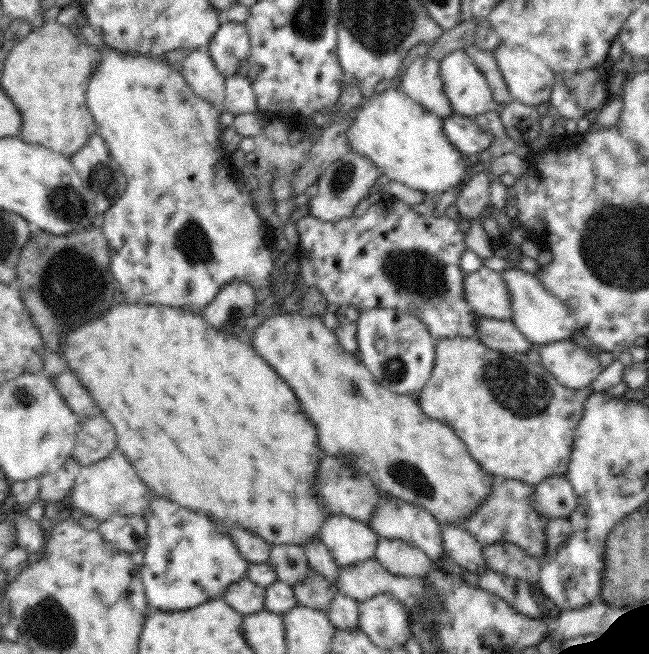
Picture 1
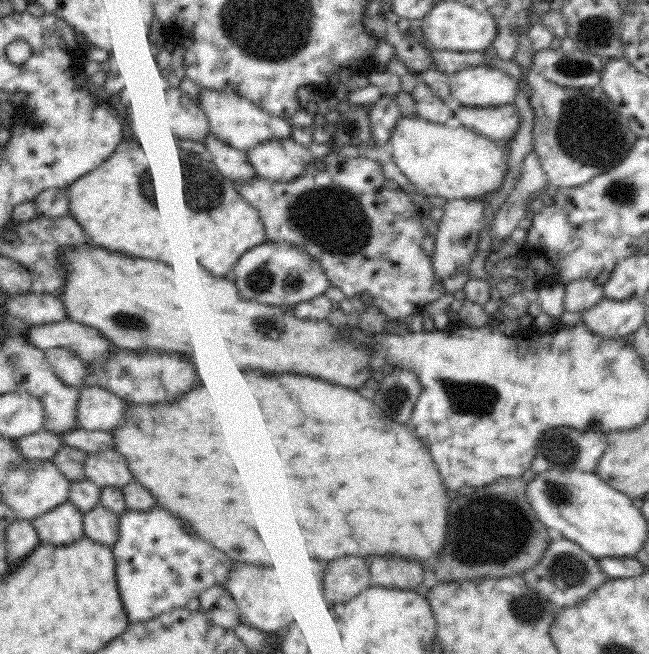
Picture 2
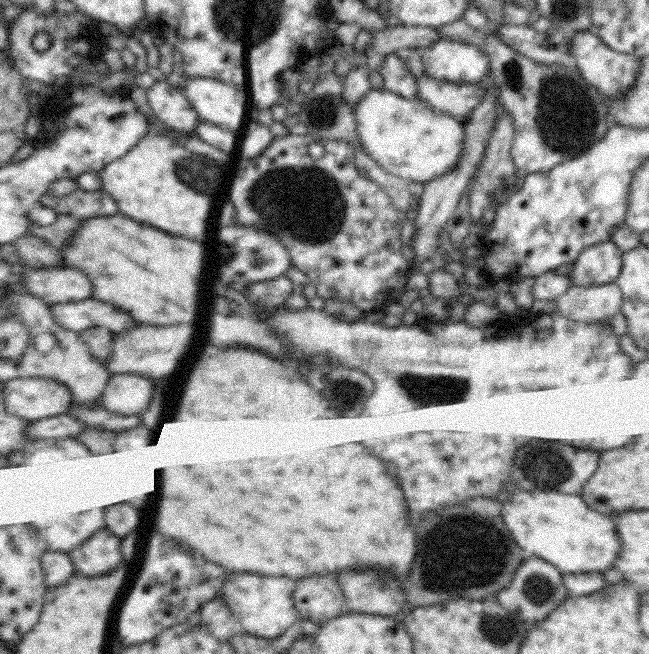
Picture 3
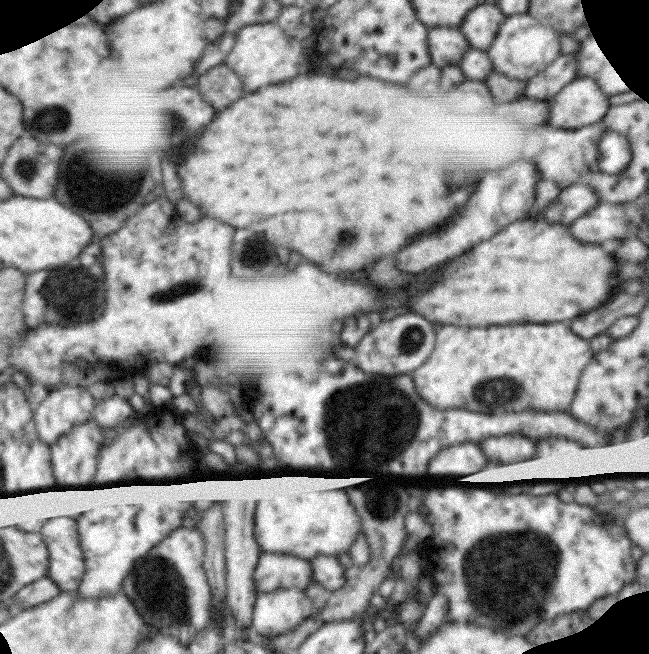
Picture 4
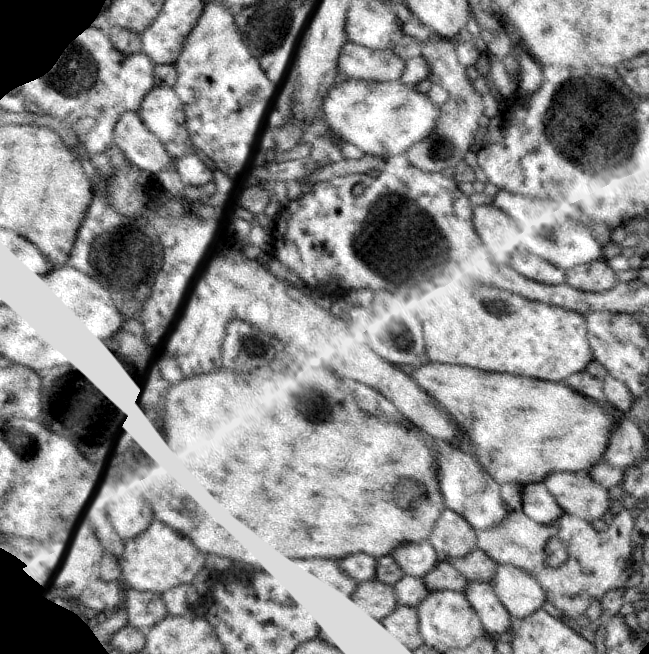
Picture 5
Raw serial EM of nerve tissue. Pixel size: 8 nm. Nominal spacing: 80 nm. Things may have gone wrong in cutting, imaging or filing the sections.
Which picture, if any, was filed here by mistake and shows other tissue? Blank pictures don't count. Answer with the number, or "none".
none

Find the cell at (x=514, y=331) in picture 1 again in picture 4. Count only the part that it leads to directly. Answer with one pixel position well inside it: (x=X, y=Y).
(x=507, y=449)

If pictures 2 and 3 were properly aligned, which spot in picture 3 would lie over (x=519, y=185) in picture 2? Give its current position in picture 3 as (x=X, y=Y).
(x=489, y=170)

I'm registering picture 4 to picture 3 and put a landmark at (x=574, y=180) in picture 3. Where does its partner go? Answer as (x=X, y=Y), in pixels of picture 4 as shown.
(x=132, y=540)

